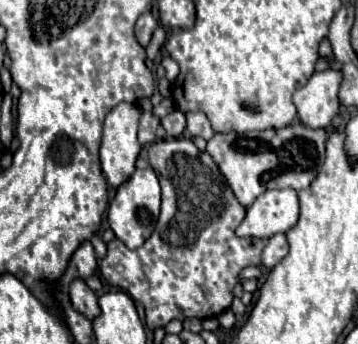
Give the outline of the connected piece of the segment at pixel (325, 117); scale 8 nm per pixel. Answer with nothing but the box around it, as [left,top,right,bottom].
[293,71,341,129]

